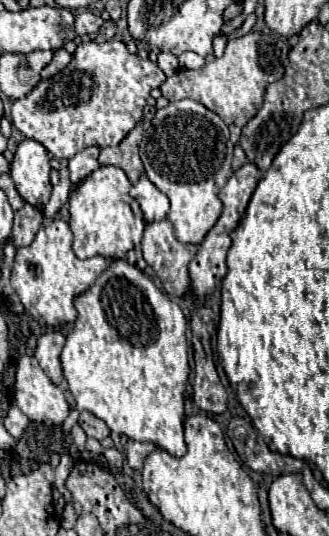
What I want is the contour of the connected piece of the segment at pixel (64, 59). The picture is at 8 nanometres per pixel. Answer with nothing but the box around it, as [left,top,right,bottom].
[42,50,72,78]

